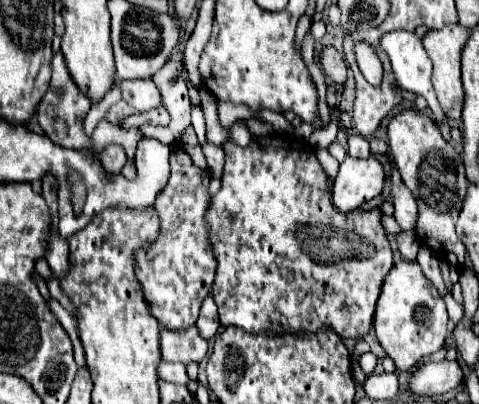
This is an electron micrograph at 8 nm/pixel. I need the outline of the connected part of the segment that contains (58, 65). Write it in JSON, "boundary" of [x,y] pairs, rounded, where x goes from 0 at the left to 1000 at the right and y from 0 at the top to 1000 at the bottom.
{"boundary":[[[117,129],[113,144],[109,144],[109,198],[104,198],[104,213],[100,213],[92,243],[84,248],[79,267],[75,267],[75,297],[88,312],[92,332],[113,356],[134,361],[134,366],[159,366],[159,371],[184,366],[188,361],[188,337],[180,337],[171,327],[171,302],[175,302],[175,292],[180,292],[188,267],[192,267],[192,248],[184,243],[184,233],[175,233],[159,213],[159,203],[142,183],[142,163],[138,163],[138,149],[134,149],[129,129]]]}

